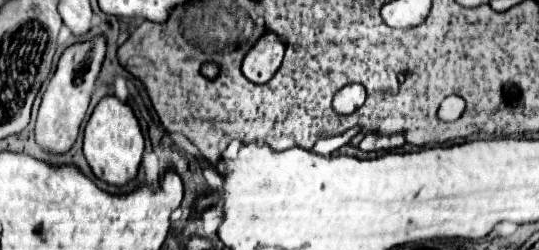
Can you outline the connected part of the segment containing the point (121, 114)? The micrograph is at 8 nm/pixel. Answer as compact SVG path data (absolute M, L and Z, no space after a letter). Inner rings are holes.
M105 96L95 112L91 114L87 126L85 126L85 138L83 138L83 152L85 158L93 170L93 174L111 184L111 186L125 186L131 180L135 180L141 164L143 154L143 134L139 128L139 122L131 110L131 106L119 102L115 96Z

